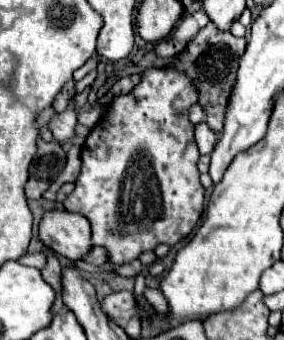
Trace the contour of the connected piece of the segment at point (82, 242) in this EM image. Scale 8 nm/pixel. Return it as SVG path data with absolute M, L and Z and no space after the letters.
M48 210L40 220L40 240L68 260L80 260L92 248L90 222L86 216L68 210Z

